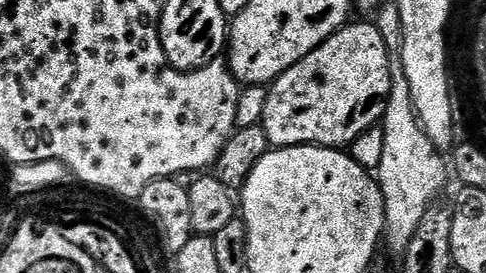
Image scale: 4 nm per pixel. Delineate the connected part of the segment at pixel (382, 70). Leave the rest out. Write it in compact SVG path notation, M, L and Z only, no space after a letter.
M363 21L348 23L339 29L321 47L317 47L305 59L301 59L289 71L285 71L267 89L265 115L261 122L265 135L272 146L321 145L324 147L347 147L361 131L371 129L383 120L391 90L389 51L385 39L374 23Z

